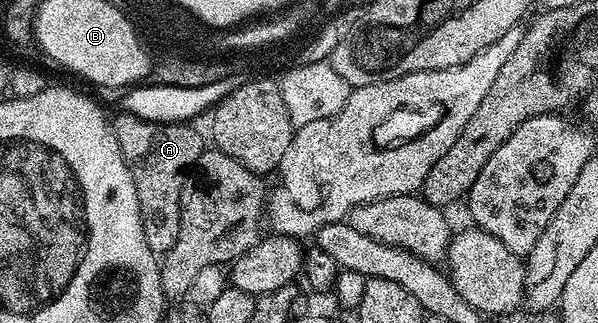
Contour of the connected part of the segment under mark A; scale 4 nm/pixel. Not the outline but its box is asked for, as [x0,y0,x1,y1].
[112,111,204,255]

